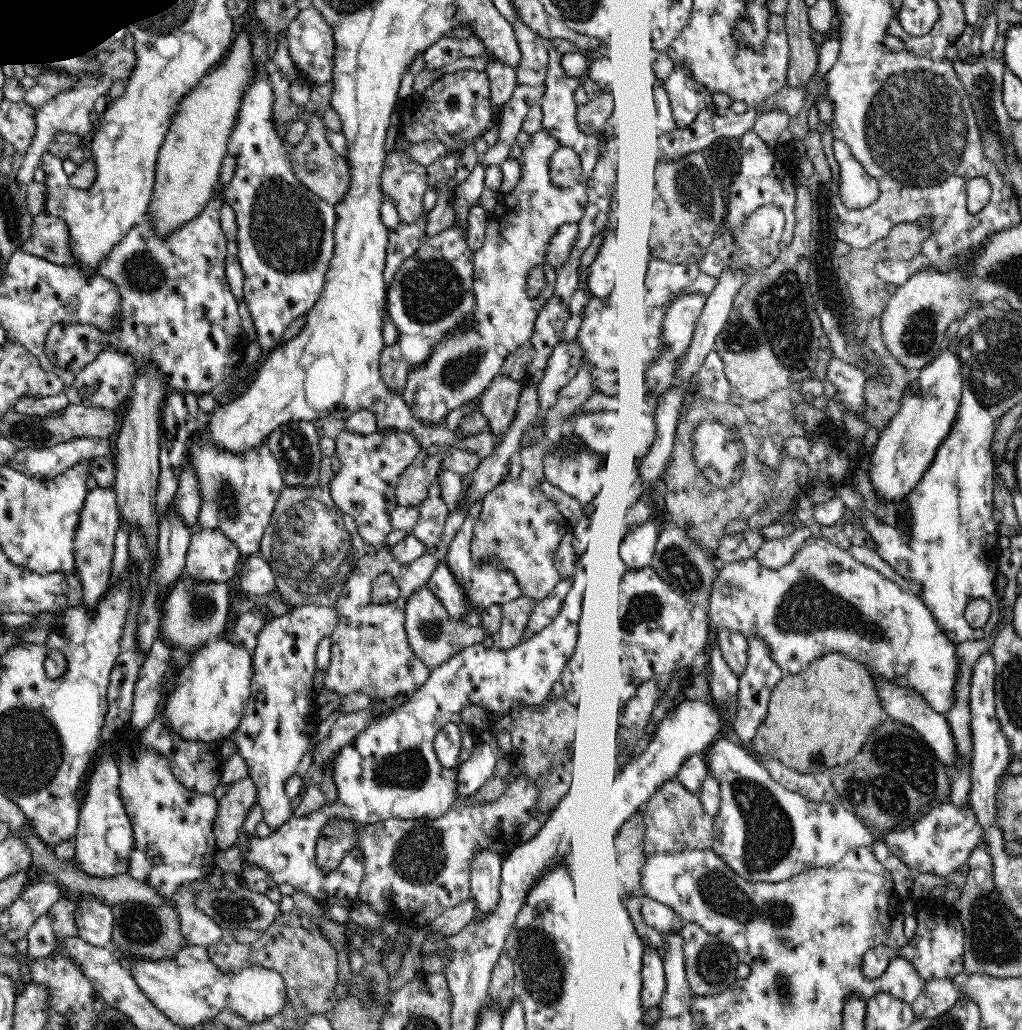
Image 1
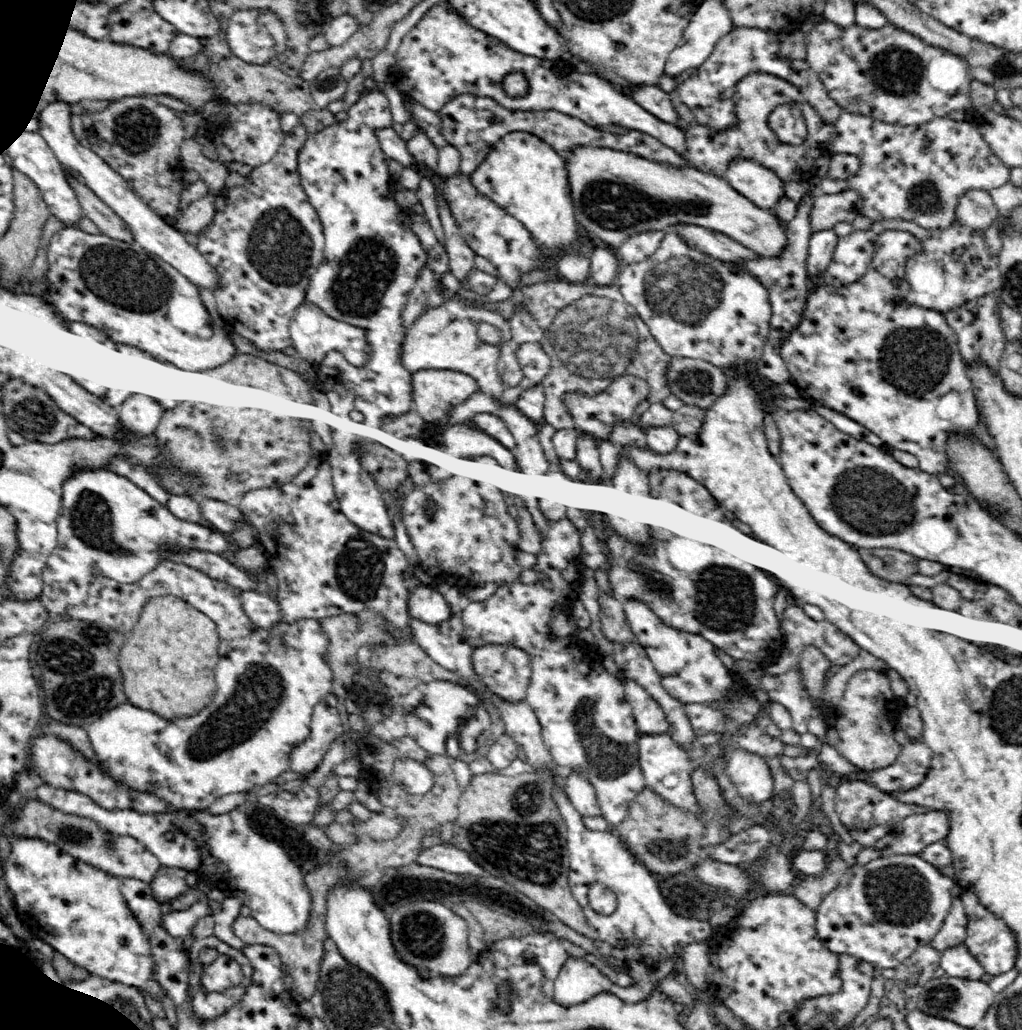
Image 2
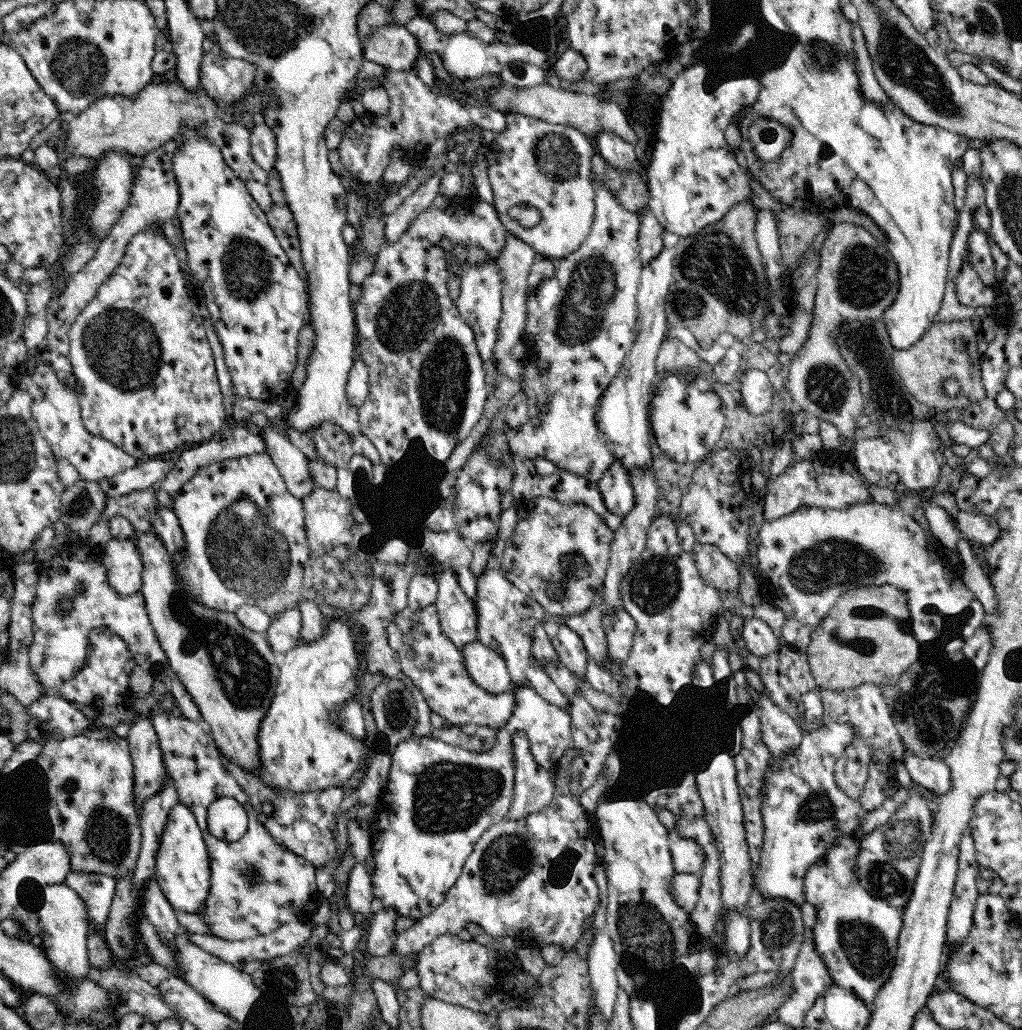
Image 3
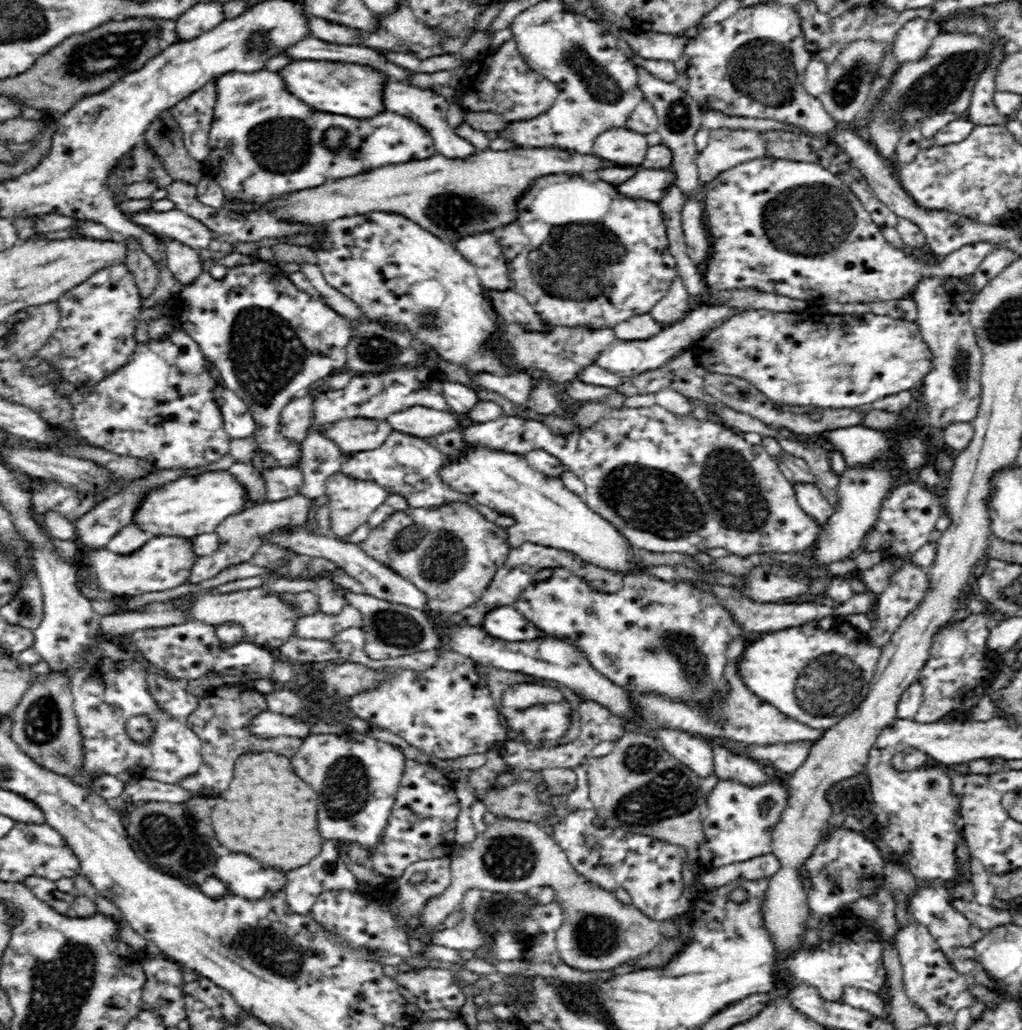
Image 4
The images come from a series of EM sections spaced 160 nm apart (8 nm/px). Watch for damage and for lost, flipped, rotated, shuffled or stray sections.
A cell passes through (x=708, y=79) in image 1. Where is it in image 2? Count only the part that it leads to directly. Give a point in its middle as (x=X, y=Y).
(x=769, y=961)

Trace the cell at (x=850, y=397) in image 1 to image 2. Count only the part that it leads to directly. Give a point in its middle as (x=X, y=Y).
(x=447, y=858)

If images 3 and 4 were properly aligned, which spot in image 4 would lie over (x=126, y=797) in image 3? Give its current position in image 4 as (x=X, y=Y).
(x=393, y=53)

